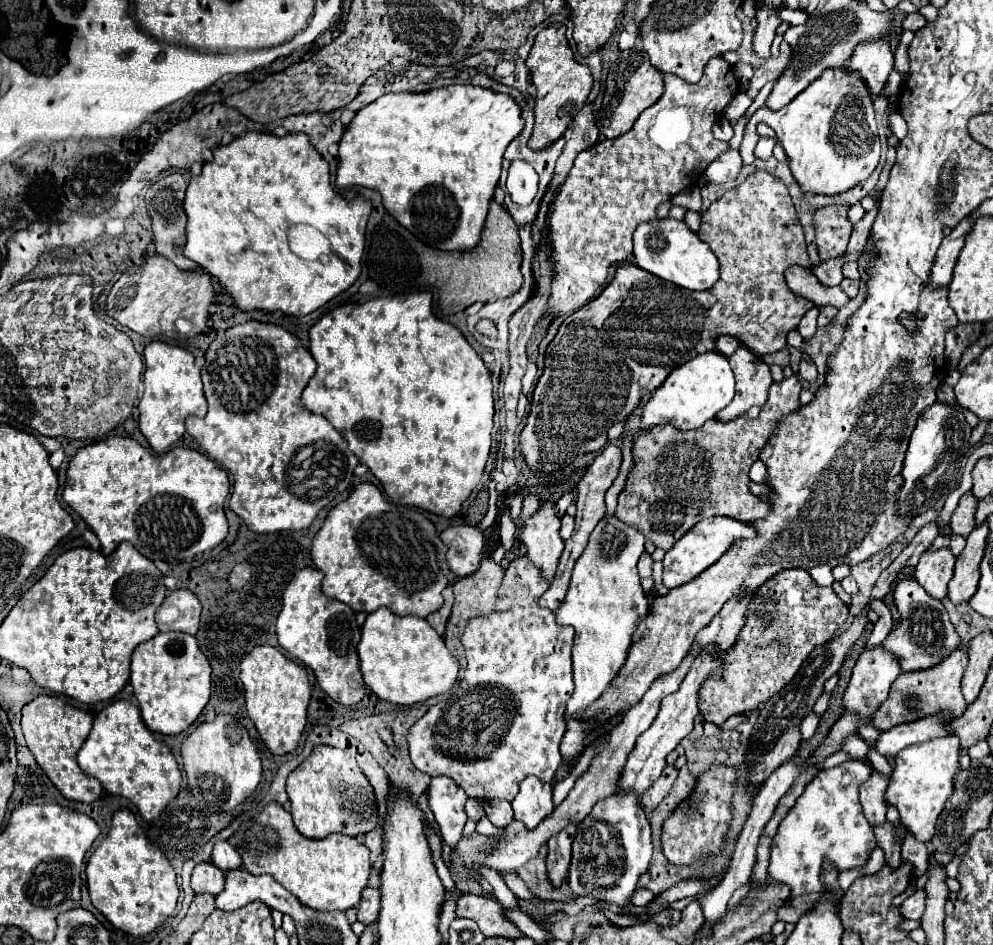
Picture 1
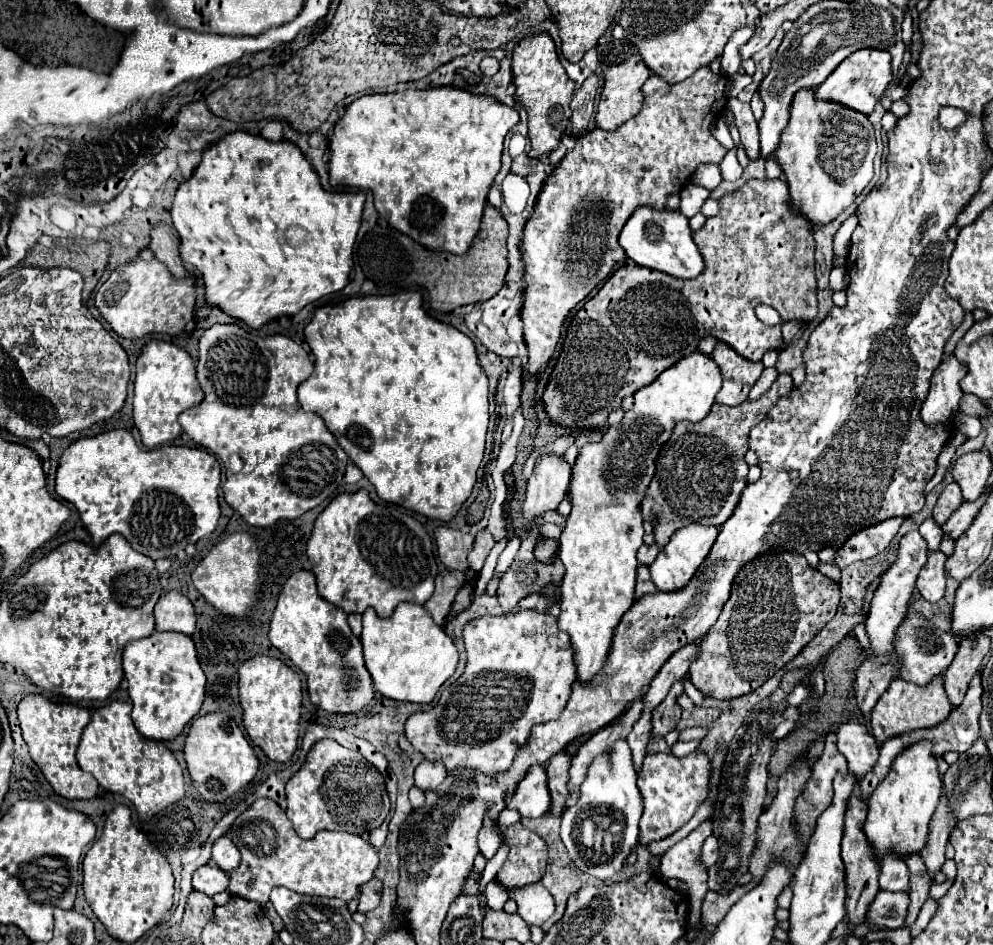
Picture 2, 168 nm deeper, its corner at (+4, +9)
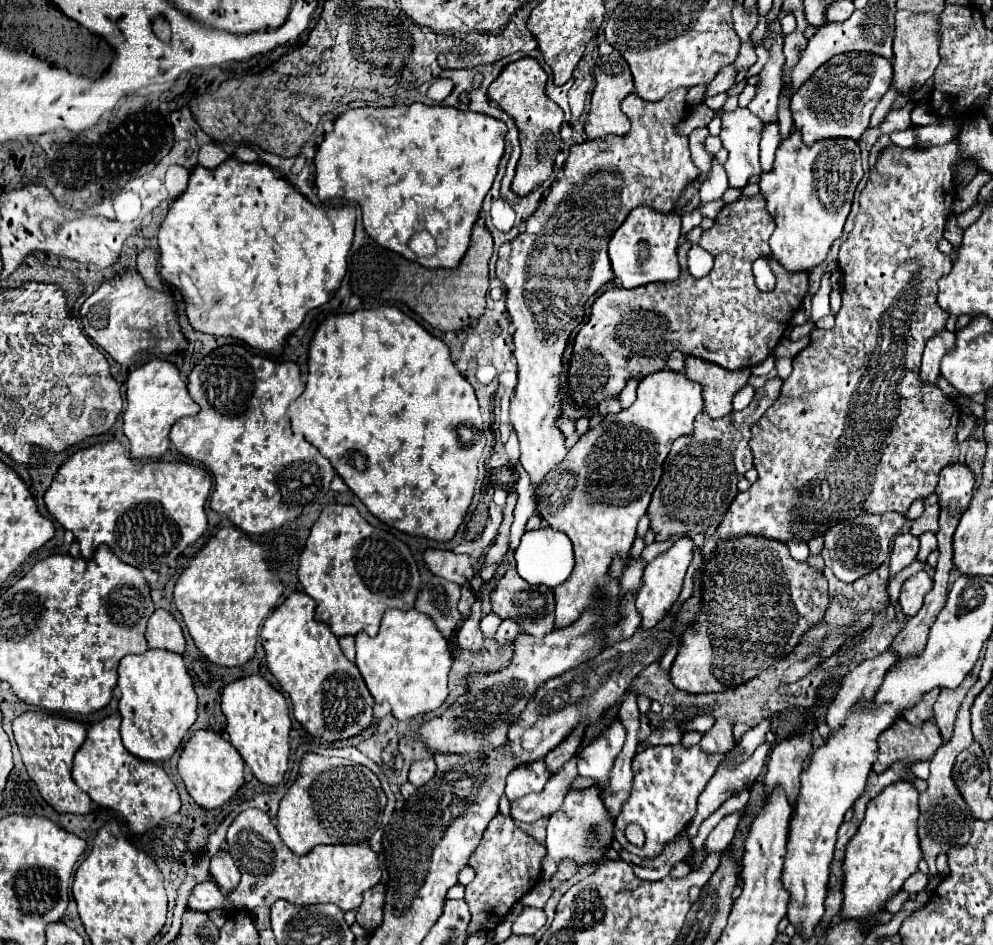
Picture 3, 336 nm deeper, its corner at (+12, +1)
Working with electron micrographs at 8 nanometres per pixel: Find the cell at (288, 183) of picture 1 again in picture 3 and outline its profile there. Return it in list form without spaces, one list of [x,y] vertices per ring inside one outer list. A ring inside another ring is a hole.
[[[227,158],[223,164],[219,164],[213,170],[197,166],[189,176],[189,186],[187,186],[185,194],[171,204],[171,208],[159,228],[159,236],[157,236],[159,238],[159,264],[161,264],[159,274],[167,284],[171,284],[173,288],[177,288],[181,292],[187,318],[197,332],[205,332],[215,338],[217,336],[237,338],[255,350],[261,350],[267,354],[283,354],[289,334],[293,334],[303,324],[307,312],[323,306],[339,290],[341,280],[347,272],[347,252],[353,242],[353,228],[355,228],[355,208],[353,206],[343,206],[343,208],[313,206],[287,180],[277,178],[275,172],[267,164],[259,164],[259,162],[245,164],[245,162]]]

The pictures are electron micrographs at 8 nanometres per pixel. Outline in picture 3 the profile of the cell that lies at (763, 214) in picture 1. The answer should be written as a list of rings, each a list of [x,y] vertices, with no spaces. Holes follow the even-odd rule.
[[[755,194],[753,198],[739,198],[737,202],[727,204],[727,206],[721,210],[721,214],[715,218],[713,228],[711,228],[711,230],[705,230],[703,236],[701,236],[701,240],[697,242],[703,250],[707,250],[707,252],[715,258],[713,270],[711,270],[707,276],[703,276],[703,278],[693,278],[693,276],[689,274],[689,270],[687,270],[687,252],[689,252],[689,248],[691,248],[691,242],[683,240],[683,244],[679,244],[679,248],[677,248],[677,250],[679,250],[679,266],[681,266],[681,276],[679,276],[677,280],[673,280],[673,282],[653,282],[653,284],[645,284],[645,286],[639,286],[639,288],[633,288],[633,290],[625,290],[625,288],[617,288],[617,286],[615,286],[615,288],[603,292],[603,294],[595,300],[595,304],[593,304],[593,312],[591,312],[589,322],[587,322],[587,324],[579,330],[579,334],[575,336],[573,358],[571,358],[571,366],[569,366],[569,378],[567,378],[567,380],[569,380],[569,396],[571,396],[577,404],[581,404],[581,406],[597,406],[601,400],[605,400],[605,398],[609,398],[609,396],[617,396],[617,394],[623,390],[623,386],[625,386],[625,382],[627,382],[629,378],[641,380],[641,378],[645,378],[645,376],[649,376],[649,374],[653,374],[653,372],[663,370],[663,368],[665,368],[665,358],[667,358],[673,350],[679,350],[679,352],[683,352],[683,354],[687,354],[687,356],[703,358],[703,360],[713,362],[713,364],[717,364],[717,366],[723,366],[723,368],[727,368],[727,370],[753,368],[753,366],[757,366],[759,362],[763,362],[767,356],[771,356],[773,350],[775,350],[775,346],[779,344],[779,340],[781,340],[783,334],[785,334],[785,328],[787,328],[787,322],[789,322],[791,314],[793,314],[797,308],[801,308],[801,302],[803,302],[803,298],[807,296],[807,288],[809,288],[809,278],[807,278],[807,274],[785,274],[785,270],[781,270],[781,266],[777,266],[777,262],[773,262],[773,260],[769,258],[769,238],[771,238],[771,234],[773,234],[773,218],[769,218],[769,214],[765,212],[765,200],[763,200],[759,194]],[[761,256],[769,258],[769,266],[771,266],[771,270],[775,270],[777,286],[775,286],[773,292],[761,292],[761,290],[757,290],[757,286],[755,286],[755,282],[753,282],[751,266],[753,266],[753,262],[755,262],[757,258],[761,258]]]

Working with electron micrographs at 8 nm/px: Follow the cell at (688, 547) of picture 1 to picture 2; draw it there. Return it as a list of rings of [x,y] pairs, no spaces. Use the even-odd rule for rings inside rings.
[[[689,524],[689,526],[679,528],[673,534],[673,538],[669,540],[669,544],[659,552],[659,556],[651,564],[651,580],[655,582],[657,590],[669,592],[669,590],[683,588],[693,578],[693,574],[697,572],[697,568],[701,566],[701,562],[705,560],[705,556],[709,554],[709,550],[713,548],[713,544],[717,540],[717,534],[719,534],[717,526]]]

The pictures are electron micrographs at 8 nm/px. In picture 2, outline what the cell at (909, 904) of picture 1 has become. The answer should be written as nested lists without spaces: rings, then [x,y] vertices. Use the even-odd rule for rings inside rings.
[[[879,892],[871,904],[867,922],[875,926],[887,926],[887,928],[901,928],[907,918],[909,908],[909,894],[907,892]]]

